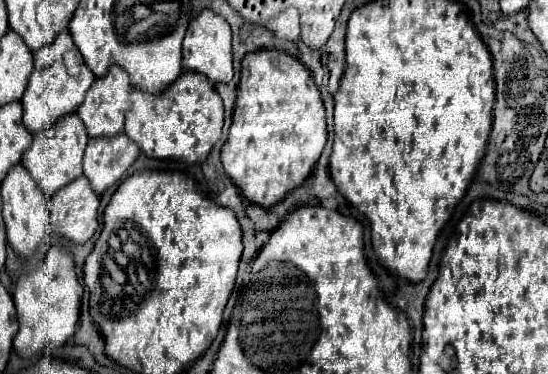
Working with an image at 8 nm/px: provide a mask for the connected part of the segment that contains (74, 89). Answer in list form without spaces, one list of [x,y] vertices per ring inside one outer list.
[[[60,32],[60,36],[52,40],[52,44],[42,46],[36,52],[34,60],[34,72],[20,102],[24,108],[24,126],[30,130],[30,134],[40,134],[52,124],[56,124],[62,116],[76,112],[96,76],[84,64],[84,58],[80,56],[80,50],[74,46],[72,36],[68,32]]]

